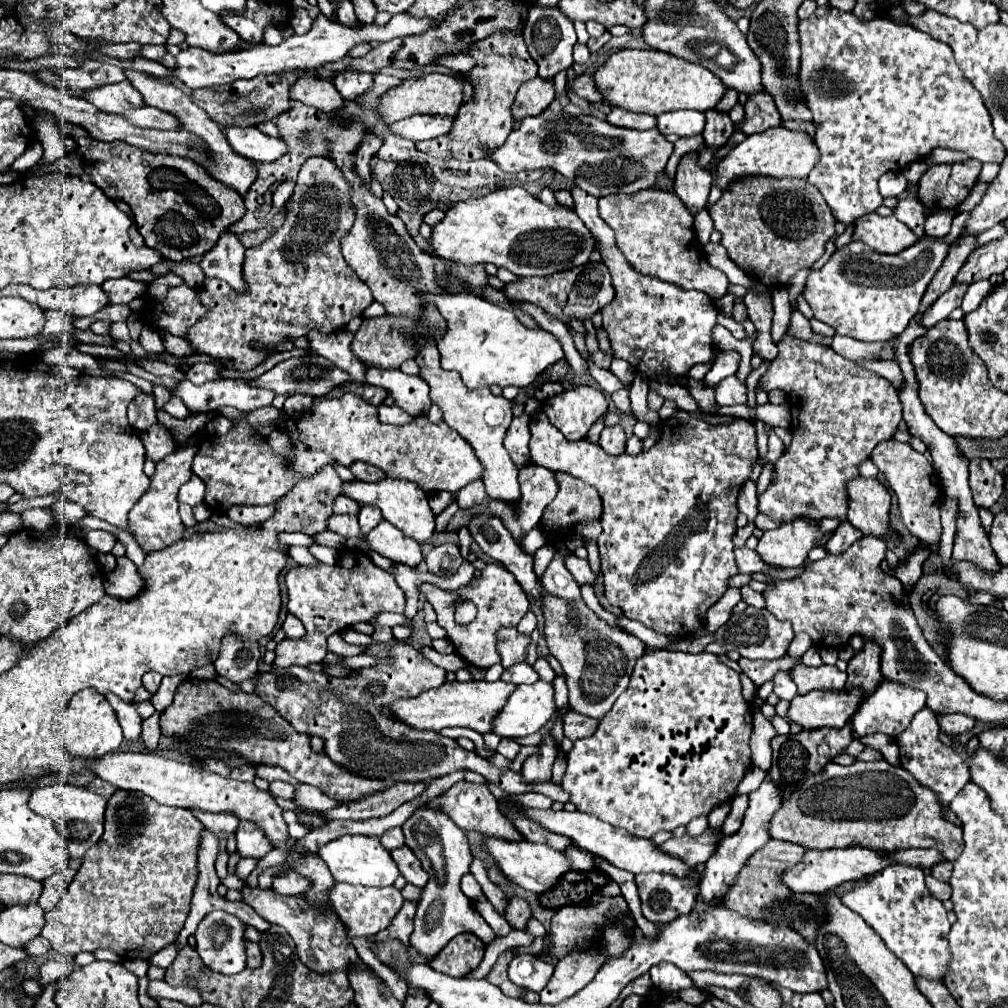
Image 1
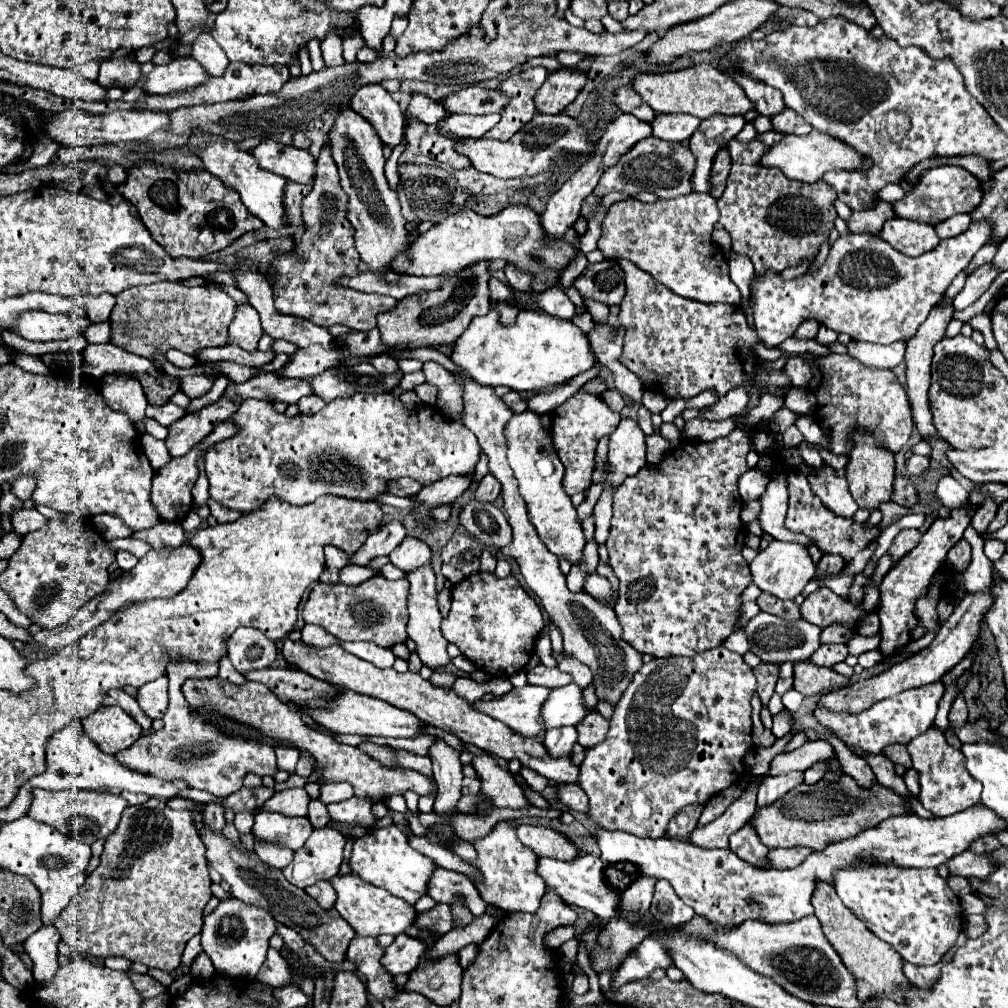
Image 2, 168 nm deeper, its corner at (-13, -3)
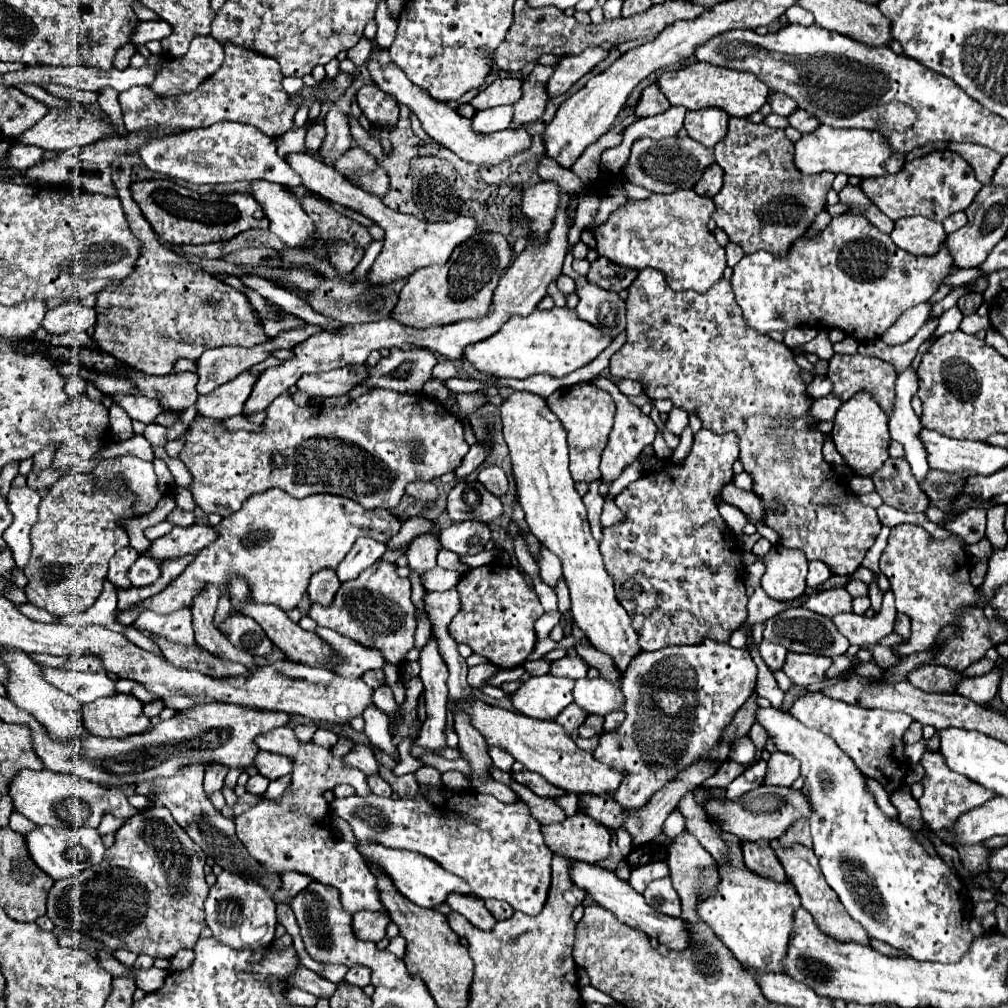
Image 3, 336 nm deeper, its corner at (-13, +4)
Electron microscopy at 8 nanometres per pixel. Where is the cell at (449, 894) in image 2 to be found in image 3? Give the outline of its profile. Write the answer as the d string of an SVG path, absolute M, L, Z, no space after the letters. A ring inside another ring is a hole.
M449 893L447 905L453 911L459 911L463 917L467 917L473 925L477 925L483 931L491 931L495 925L495 917L485 909L485 905L479 897L465 895L465 893Z

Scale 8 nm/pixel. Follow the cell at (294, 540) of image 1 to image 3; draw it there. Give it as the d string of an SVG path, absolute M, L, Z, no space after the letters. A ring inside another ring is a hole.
M331 569L317 571L315 577L311 577L311 583L309 583L309 589L307 589L311 603L329 605L331 599L335 597L339 585L341 585L341 581L339 581L335 571L331 571Z

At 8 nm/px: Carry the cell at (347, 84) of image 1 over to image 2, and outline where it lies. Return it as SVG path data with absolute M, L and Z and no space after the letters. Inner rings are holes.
M369 84L359 88L351 100L351 108L377 130L383 144L397 146L403 140L405 116L383 86Z

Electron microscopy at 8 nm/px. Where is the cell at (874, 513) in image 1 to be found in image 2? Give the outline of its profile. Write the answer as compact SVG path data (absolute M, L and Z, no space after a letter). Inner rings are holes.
M851 432L851 440L855 448L847 454L849 462L845 466L845 478L849 482L851 496L859 504L859 508L869 508L877 510L881 502L891 500L891 488L893 488L893 476L895 476L895 454L887 448L883 450L873 436L861 434L861 432Z

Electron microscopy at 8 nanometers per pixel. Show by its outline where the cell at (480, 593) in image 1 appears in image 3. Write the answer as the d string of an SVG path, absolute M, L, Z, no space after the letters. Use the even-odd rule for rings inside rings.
M489 563L469 569L455 589L459 591L461 609L449 623L449 635L501 669L523 665L537 641L533 625L545 613L525 575L513 565Z

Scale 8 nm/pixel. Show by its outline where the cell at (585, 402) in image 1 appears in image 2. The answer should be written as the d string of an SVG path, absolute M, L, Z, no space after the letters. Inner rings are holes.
M577 392L575 396L571 396L567 402L563 402L561 406L557 406L551 412L553 444L565 466L563 486L569 496L573 496L575 492L583 492L591 486L593 454L597 448L597 442L603 436L609 436L617 428L619 420L621 420L621 416L617 412L613 412L599 396L587 394L587 392Z

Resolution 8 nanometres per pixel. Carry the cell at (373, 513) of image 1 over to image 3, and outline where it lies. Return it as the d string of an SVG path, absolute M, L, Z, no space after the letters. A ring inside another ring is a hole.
M359 537L351 551L347 553L347 557L339 563L337 567L337 577L341 581L351 581L355 577L359 577L359 573L363 569L367 569L369 565L373 565L377 559L381 559L381 555L387 551L387 543L375 541L371 537Z

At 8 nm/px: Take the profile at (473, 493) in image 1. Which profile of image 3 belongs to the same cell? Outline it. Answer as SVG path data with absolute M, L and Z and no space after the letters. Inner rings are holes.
M489 465L485 469L481 469L479 473L479 481L497 497L501 497L507 491L507 475L501 467L497 465Z

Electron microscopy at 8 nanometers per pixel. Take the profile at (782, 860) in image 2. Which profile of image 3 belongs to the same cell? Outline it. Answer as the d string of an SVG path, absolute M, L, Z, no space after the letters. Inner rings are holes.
M797 821L795 825L791 825L791 829L787 829L787 833L783 837L779 837L779 843L783 849L789 849L793 845L803 845L803 847L811 847L811 833L809 833L809 823L807 821Z

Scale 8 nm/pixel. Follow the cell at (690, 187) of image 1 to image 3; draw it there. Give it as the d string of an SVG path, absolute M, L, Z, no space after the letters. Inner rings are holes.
M717 107L689 111L685 117L685 129L689 137L707 149L713 149L727 135L727 123L729 115Z

